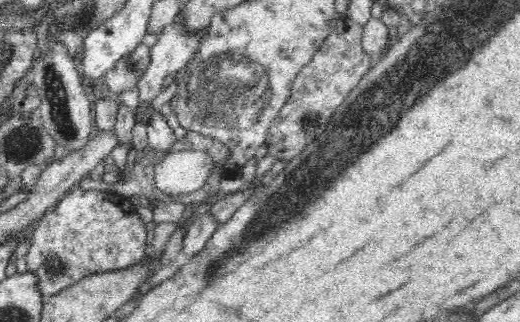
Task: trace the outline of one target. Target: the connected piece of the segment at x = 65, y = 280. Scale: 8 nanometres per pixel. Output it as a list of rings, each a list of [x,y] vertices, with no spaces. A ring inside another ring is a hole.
[[[76,185],[33,223],[29,238],[31,242],[25,254],[25,264],[27,272],[36,277],[37,290],[44,299],[73,287],[90,275],[115,273],[141,263],[145,258],[147,233],[145,224],[128,197],[113,192],[85,190]]]

